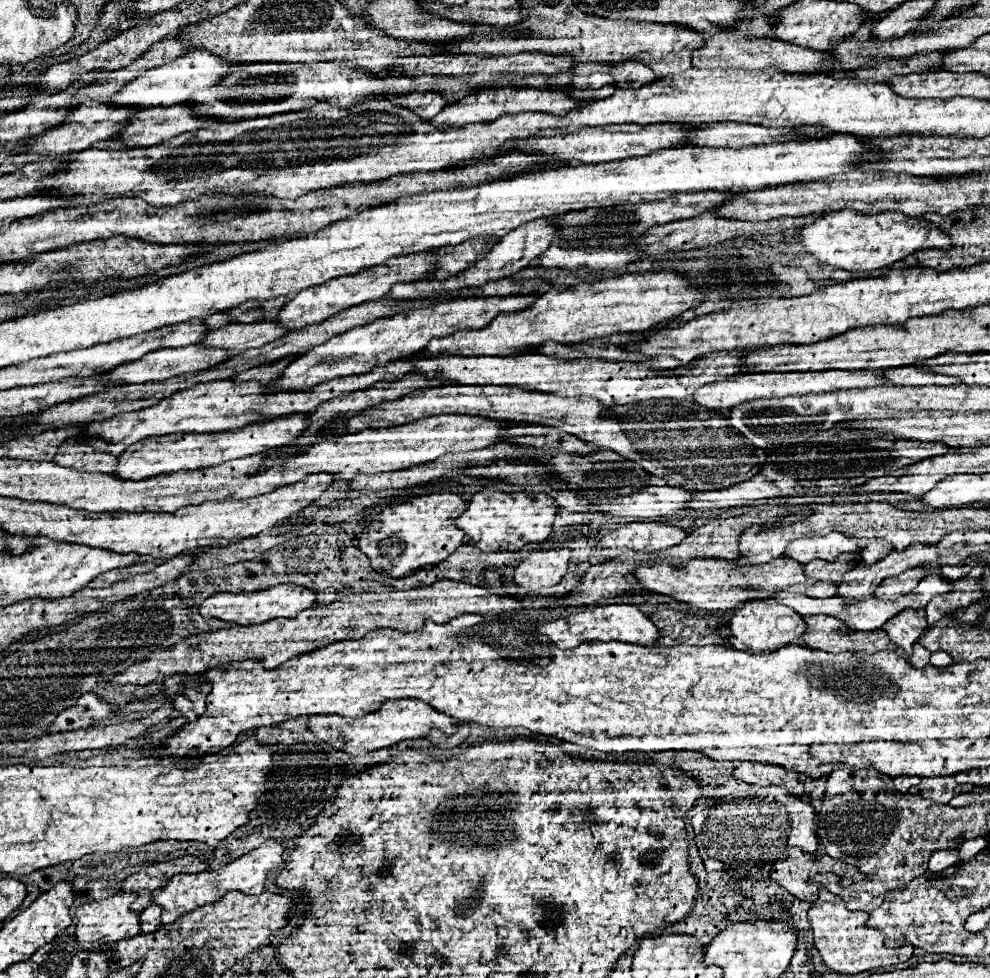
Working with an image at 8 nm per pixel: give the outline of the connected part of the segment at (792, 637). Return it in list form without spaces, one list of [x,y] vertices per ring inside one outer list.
[[[767,601],[745,603],[741,609],[735,611],[729,625],[731,625],[731,637],[729,637],[731,647],[747,653],[771,653],[783,645],[799,641],[807,629],[805,619],[797,611],[777,603],[767,605]]]

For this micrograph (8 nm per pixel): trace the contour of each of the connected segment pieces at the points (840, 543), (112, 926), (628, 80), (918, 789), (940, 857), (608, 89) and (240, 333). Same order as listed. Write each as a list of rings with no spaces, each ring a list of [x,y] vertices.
[[[829,533],[829,535],[823,535],[823,537],[797,539],[787,547],[785,553],[787,553],[787,557],[791,557],[799,563],[807,563],[811,559],[837,561],[837,557],[841,553],[857,557],[861,553],[861,549],[853,543],[851,537],[845,537],[841,533]]]
[[[119,891],[103,901],[93,901],[77,907],[77,925],[75,925],[75,935],[77,941],[83,949],[103,949],[107,943],[117,943],[127,937],[141,935],[141,923],[139,923],[139,913],[131,909],[131,903],[137,899],[133,893]]]
[[[623,61],[623,63],[617,63],[617,67],[611,69],[611,75],[615,79],[615,85],[621,87],[621,89],[639,89],[641,85],[645,83],[651,83],[655,81],[655,73],[645,67],[643,63],[639,61]]]
[[[925,777],[919,785],[913,785],[909,793],[921,795],[933,803],[949,803],[955,795],[973,791],[973,785],[959,785],[953,777]]]
[[[949,849],[949,851],[937,851],[933,853],[931,861],[929,861],[929,871],[933,873],[939,873],[951,865],[957,863],[957,851],[955,849]]]
[[[605,85],[601,89],[569,89],[569,95],[577,101],[589,101],[589,99],[605,99],[615,91],[615,85]]]
[[[259,321],[259,323],[249,323],[249,325],[231,323],[223,329],[209,331],[209,335],[205,335],[201,345],[227,349],[227,353],[239,355],[247,349],[263,347],[265,343],[271,343],[285,333],[287,333],[287,329],[281,329],[273,321]]]

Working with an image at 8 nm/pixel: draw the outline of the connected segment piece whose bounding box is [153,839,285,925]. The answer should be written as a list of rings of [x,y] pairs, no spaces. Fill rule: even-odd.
[[[267,839],[261,847],[253,849],[251,853],[247,853],[247,855],[243,855],[243,857],[239,857],[239,859],[235,859],[235,861],[227,863],[227,865],[223,865],[221,869],[201,871],[201,873],[181,873],[181,875],[173,875],[173,877],[167,881],[167,885],[165,885],[165,887],[161,887],[161,889],[153,891],[153,899],[155,899],[155,903],[159,903],[159,905],[163,907],[163,915],[161,915],[163,925],[173,923],[173,921],[175,921],[175,919],[179,919],[183,913],[189,913],[189,911],[193,911],[193,909],[197,909],[197,907],[203,907],[203,905],[209,905],[209,903],[219,901],[227,891],[233,891],[233,889],[243,891],[243,893],[259,895],[259,893],[263,891],[263,887],[265,887],[267,875],[269,875],[271,871],[275,871],[275,869],[283,863],[283,859],[281,859],[283,851],[285,851],[285,845],[283,845],[281,841],[277,841],[277,839]]]

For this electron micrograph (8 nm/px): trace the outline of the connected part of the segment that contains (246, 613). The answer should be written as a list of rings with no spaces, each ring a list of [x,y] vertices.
[[[281,583],[281,585],[269,587],[263,591],[253,591],[253,593],[217,593],[213,597],[205,599],[203,605],[199,607],[199,611],[203,617],[215,617],[215,619],[237,623],[237,625],[259,625],[259,623],[265,623],[275,617],[297,617],[297,613],[301,613],[313,605],[317,605],[315,591],[293,585],[293,583]]]

